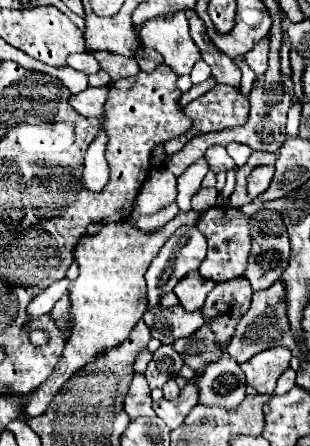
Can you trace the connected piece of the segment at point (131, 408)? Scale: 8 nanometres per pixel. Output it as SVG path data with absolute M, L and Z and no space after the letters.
M134 374L134 380L124 400L124 410L130 416L130 420L140 418L140 416L154 416L150 388L148 388L144 374Z

